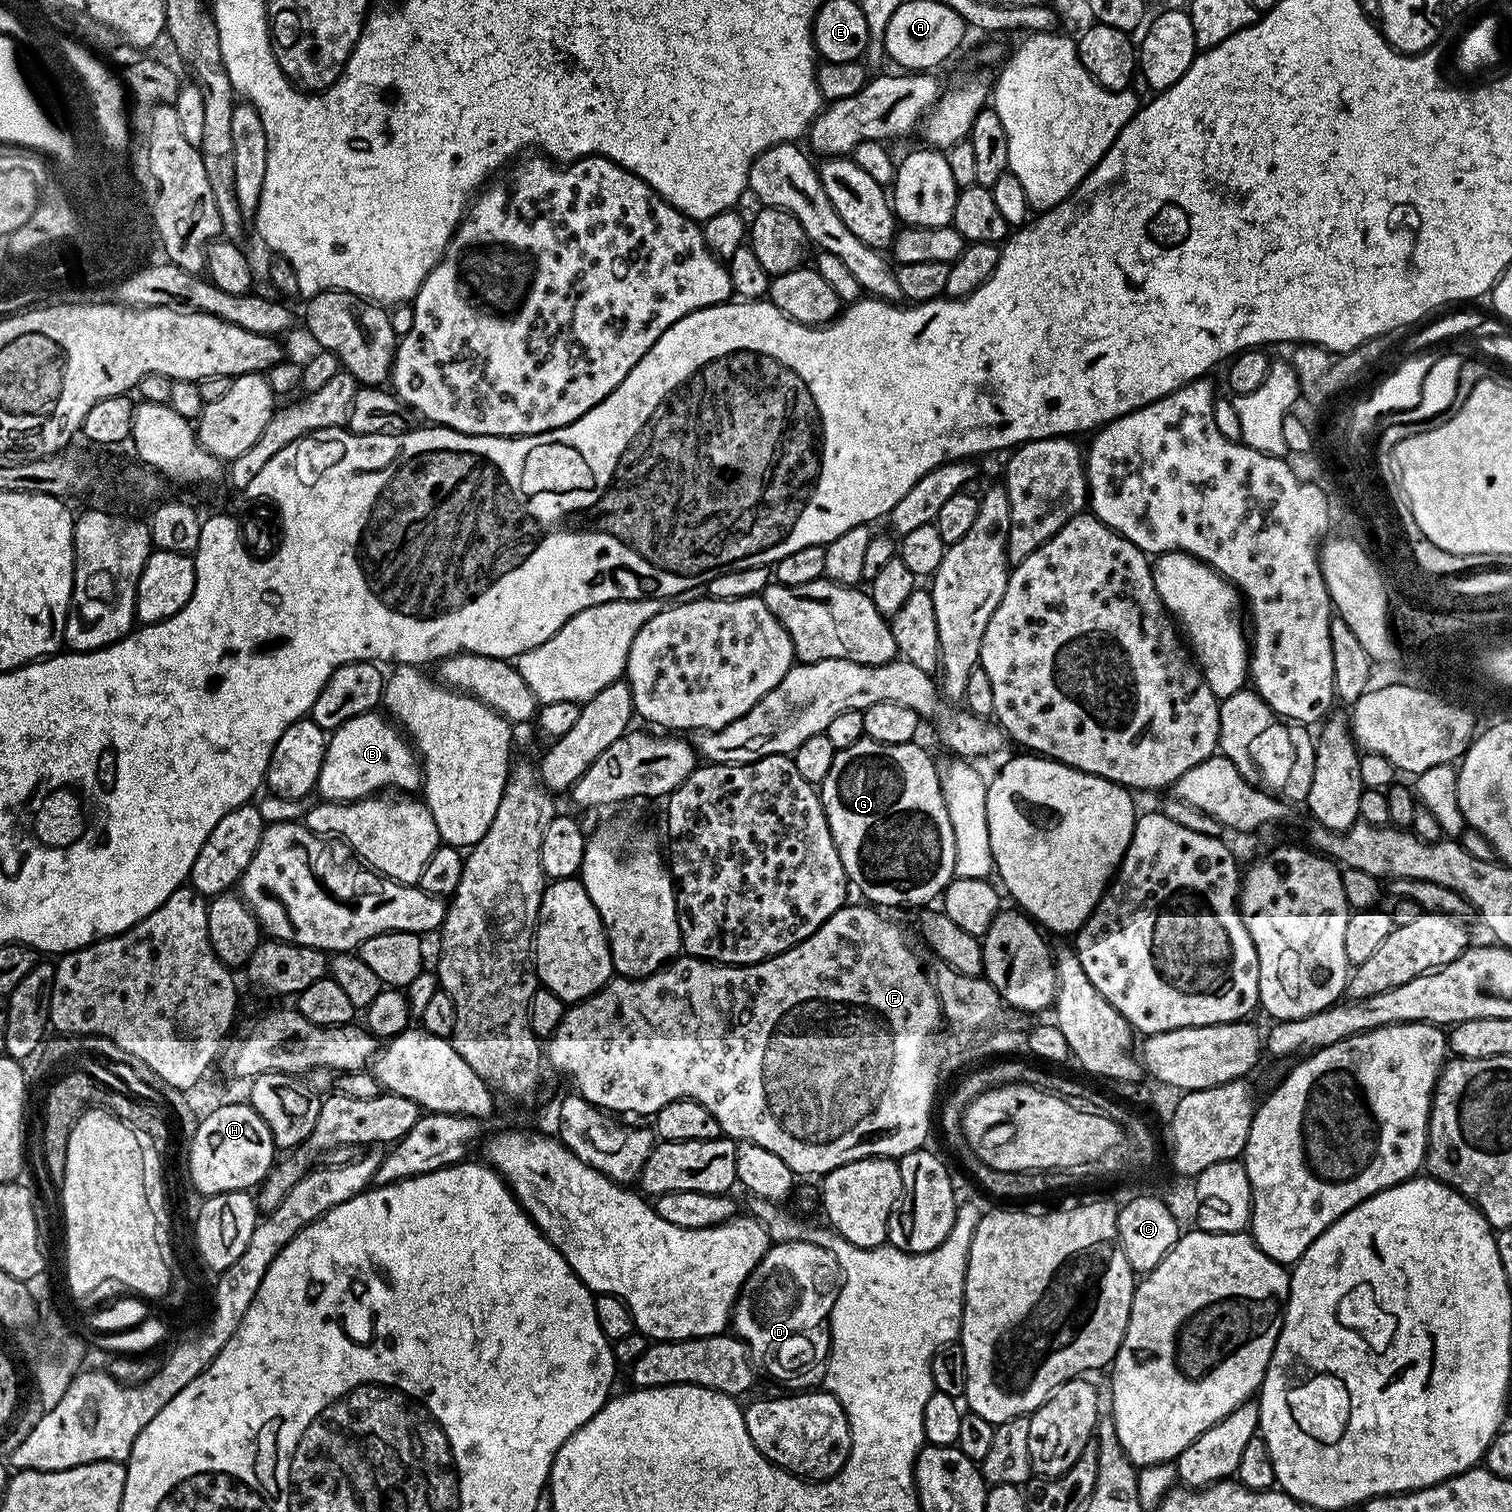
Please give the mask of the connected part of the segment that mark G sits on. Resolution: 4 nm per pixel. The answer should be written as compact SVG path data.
M867 738L854 742L854 746L837 751L830 774L826 774L818 788L844 873L854 888L868 899L865 901L869 905L881 909L919 909L931 905L931 900L935 896L937 899L956 876L954 826L950 826L950 814L946 814L946 802L942 798L940 768L932 761L931 754L918 745L916 742L887 744Z

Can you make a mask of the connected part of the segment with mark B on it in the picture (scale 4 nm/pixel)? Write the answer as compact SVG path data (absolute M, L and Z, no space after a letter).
M373 710L363 712L350 722L338 726L327 737L324 745L324 761L322 770L316 779L315 791L321 792L323 799L328 802L351 802L363 800L366 796L375 796L385 790L399 790L404 794L412 794L422 784L422 764L414 751L413 745L406 739L405 733L387 715Z

